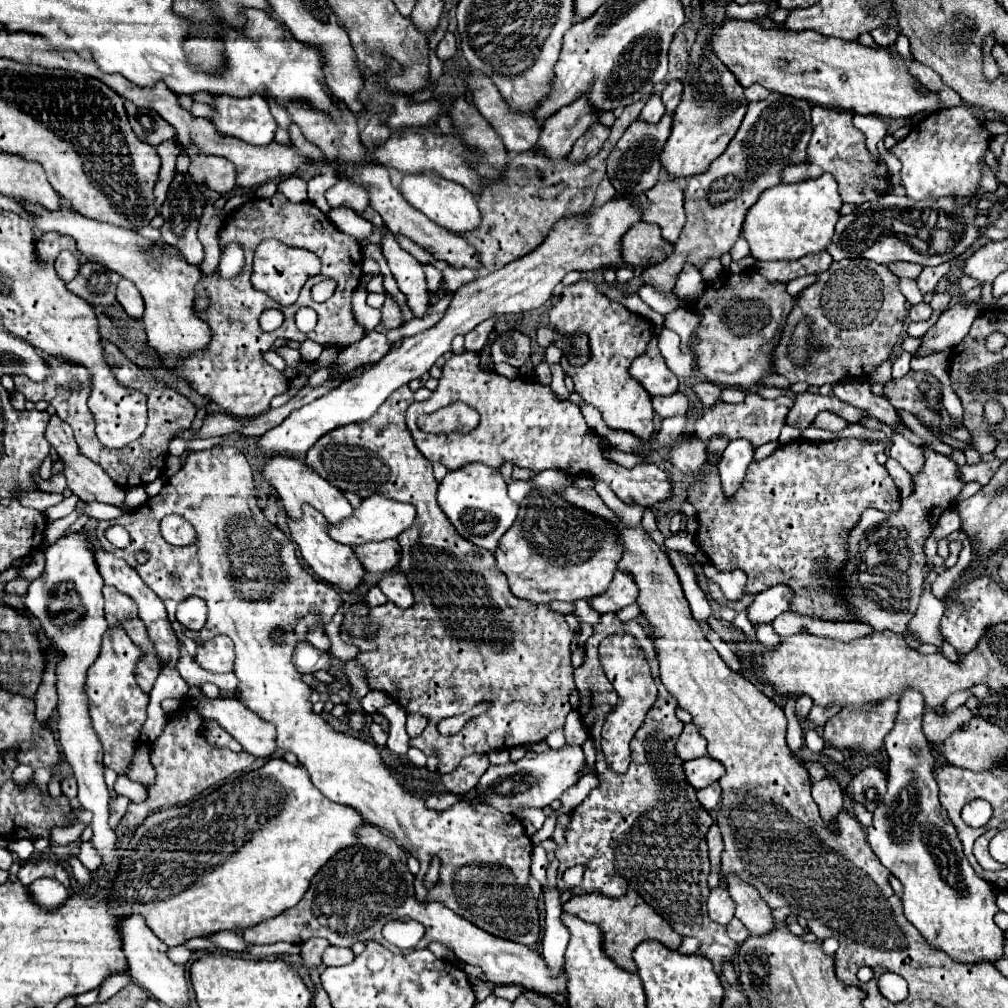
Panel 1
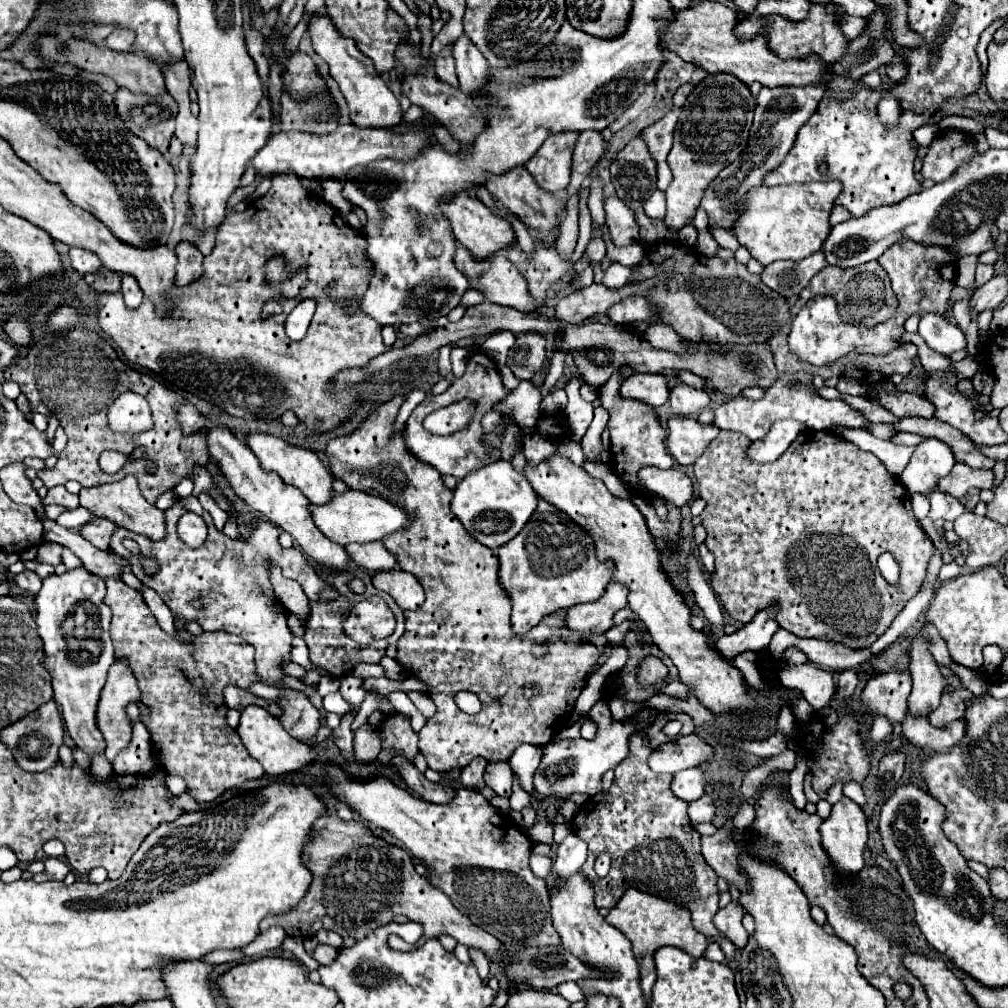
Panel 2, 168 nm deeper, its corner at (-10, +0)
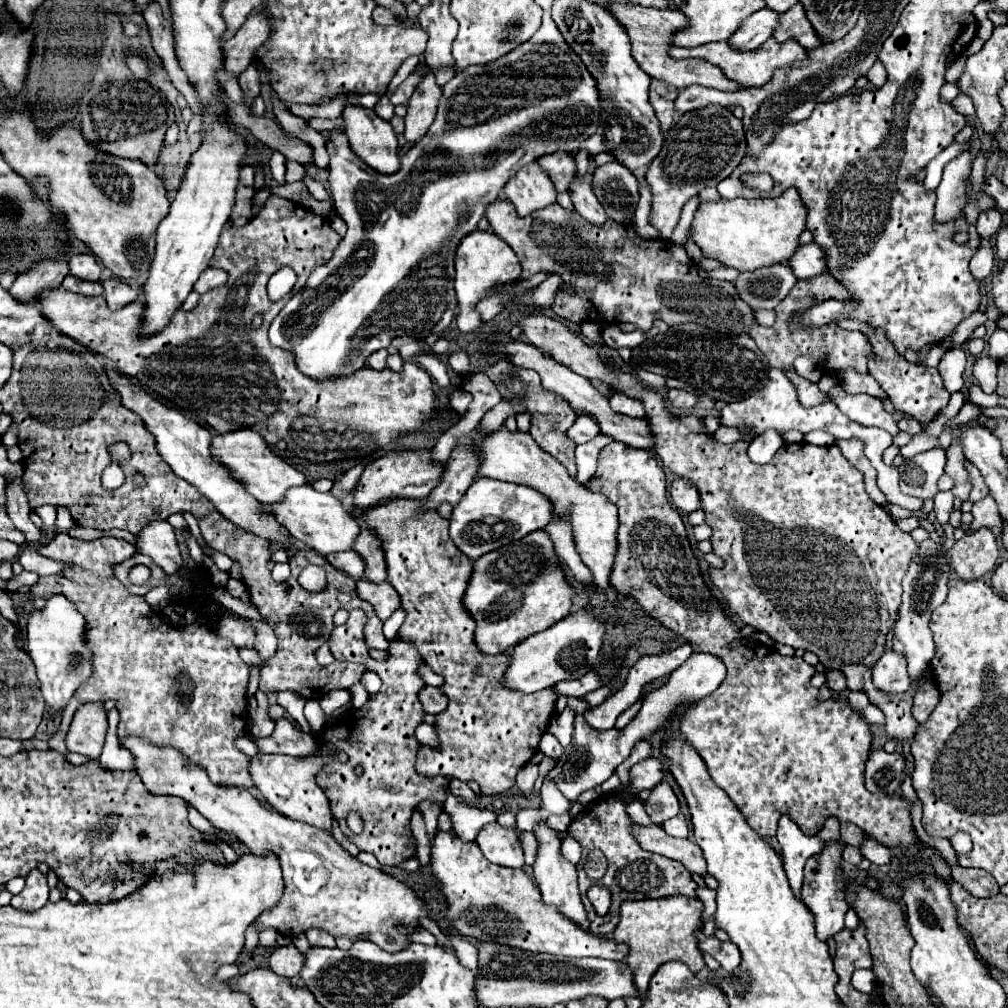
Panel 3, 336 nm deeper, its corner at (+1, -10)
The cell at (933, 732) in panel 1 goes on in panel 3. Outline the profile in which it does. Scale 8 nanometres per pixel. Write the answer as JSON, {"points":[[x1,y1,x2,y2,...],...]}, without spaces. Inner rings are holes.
{"points":[[923,674,919,678,919,686,915,688,915,696,913,696,913,708,911,708,913,718,917,722,925,722,931,716,937,702,939,702,939,692,935,690,935,684,931,684,929,678]]}

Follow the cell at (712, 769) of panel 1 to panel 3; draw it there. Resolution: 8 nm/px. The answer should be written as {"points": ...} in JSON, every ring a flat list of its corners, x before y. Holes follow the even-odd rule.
{"points":[[667,782,657,784,645,798,645,812,655,824,663,824,679,814,679,800]]}

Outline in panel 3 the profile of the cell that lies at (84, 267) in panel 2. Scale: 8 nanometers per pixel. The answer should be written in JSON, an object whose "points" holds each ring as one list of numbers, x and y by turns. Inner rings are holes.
{"points":[[73,254,69,258,69,266,71,266,71,274,77,278,83,278,83,280,99,282,103,276,101,262,91,254]]}

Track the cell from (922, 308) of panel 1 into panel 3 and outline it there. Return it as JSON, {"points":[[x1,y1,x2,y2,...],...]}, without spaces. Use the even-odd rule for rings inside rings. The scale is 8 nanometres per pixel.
{"points":[[951,348,941,364,937,366,939,372,941,372,941,378,943,378,943,386,947,392,957,392,963,388,963,370,965,370,965,352,961,348]]}

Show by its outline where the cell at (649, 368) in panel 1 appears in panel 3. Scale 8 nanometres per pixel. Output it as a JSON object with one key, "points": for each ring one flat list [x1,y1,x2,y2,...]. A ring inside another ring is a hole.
{"points":[[611,394,609,406,611,406,613,412,625,414,625,416,631,416,631,418,643,418,643,414,645,414,641,402,633,400,633,398,625,398,623,394]]}

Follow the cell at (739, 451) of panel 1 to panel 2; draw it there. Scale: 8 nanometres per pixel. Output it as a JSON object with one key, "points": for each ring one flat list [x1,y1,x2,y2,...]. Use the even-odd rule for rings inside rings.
{"points":[[794,420,776,422,764,438,754,440,748,446,746,450,748,460,750,462,774,462,776,458,784,454,784,450,796,440,796,436,802,430,804,430,804,424,796,424]]}

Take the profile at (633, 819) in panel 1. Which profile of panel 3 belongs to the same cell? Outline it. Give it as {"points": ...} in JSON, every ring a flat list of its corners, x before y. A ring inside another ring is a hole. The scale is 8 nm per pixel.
{"points":[[649,742,635,744,633,752,629,754,629,758,615,772,621,778,621,784,623,784,621,792,617,792,615,796,605,796,603,800,595,802,593,806,587,808,583,818,571,822,571,826,569,826,569,834,583,848,583,860,589,854,589,850,593,850,593,848,599,848,601,852,605,852,605,856,609,860,607,874,601,880,597,880,599,884,603,884,603,886,607,886,611,890,613,904,611,904,611,912,607,916,599,916,593,908,589,908,589,898,585,894,587,888,589,888,589,878,583,872,583,860,577,864,577,870,579,870,579,892,581,892,583,904,585,904,585,912,589,916,589,930,593,930,593,934,605,934,607,936,607,934,613,932,613,928,617,928,617,924,619,924,619,906,625,900,663,898,663,896,671,896,671,894,683,894,683,896,695,898,697,884,693,882,691,874,685,870,685,866,681,862,669,860,669,858,653,854,653,852,645,852,645,850,641,850,641,846,637,846,635,838,631,838,631,818,625,814,625,806,627,806,627,802,633,802,633,798,629,798,625,794,627,788,629,788,627,776,629,776,629,770,631,770,633,764,637,764,637,762,649,758,649,756,651,756,651,744]]}

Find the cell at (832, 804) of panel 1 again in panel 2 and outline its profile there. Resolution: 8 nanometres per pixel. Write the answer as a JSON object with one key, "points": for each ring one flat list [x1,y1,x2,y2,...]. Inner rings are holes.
{"points":[[842,796,840,802,832,804,830,816,820,826,820,836,822,836,824,848,828,850,828,854,832,858,832,864,838,872,856,874,856,870,860,870,864,866,864,846,868,840,868,828,866,828,866,816,854,800,850,800,848,796]]}

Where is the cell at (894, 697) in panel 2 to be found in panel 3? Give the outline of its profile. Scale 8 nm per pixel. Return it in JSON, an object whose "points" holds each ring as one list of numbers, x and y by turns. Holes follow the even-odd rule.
{"points":[[885,650,881,660,873,668,873,684,889,694,903,694,911,686,907,672,907,660,903,654]]}

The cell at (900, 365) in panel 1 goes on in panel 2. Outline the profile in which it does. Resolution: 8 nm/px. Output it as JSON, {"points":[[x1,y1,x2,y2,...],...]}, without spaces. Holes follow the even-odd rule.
{"points":[[968,355,968,357,962,361,953,362,952,365,958,373,970,379,975,376,980,368,977,360,971,355]]}

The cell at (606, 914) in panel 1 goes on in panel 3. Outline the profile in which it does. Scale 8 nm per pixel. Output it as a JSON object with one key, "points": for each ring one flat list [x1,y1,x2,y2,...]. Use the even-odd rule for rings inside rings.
{"points":[[673,894,659,900,641,900,641,902,621,904,621,922,617,930,613,932,613,938,629,946,627,966,631,966,635,974,635,984,641,994,647,992,651,976,665,962,679,960,687,964,691,972,699,972,705,966,703,954,697,948,697,936,695,936,701,922,703,922,703,902,697,898,693,898,691,902,691,898]]}

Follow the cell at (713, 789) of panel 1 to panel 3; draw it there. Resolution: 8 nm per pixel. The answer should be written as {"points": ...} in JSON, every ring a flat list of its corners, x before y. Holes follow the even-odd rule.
{"points":[[677,814,675,818,671,818,671,820,667,820,667,822,663,824,663,830,665,830,669,836,673,836,673,838,687,838,687,834,689,834,687,818,685,818,683,814]]}

